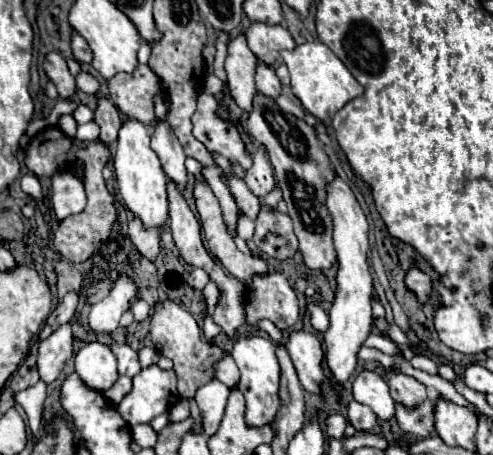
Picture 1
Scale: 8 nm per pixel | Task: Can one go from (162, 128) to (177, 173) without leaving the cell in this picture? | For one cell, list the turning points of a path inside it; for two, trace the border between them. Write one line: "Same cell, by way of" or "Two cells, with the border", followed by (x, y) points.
Same cell, by way of (172, 155)

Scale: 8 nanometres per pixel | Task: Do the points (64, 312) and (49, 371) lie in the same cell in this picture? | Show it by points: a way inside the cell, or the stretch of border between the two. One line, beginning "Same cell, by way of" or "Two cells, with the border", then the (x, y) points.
Two cells, with the border (40, 341), (47, 339), (53, 332), (57, 331), (57, 328), (60, 328), (65, 324), (73, 324)

